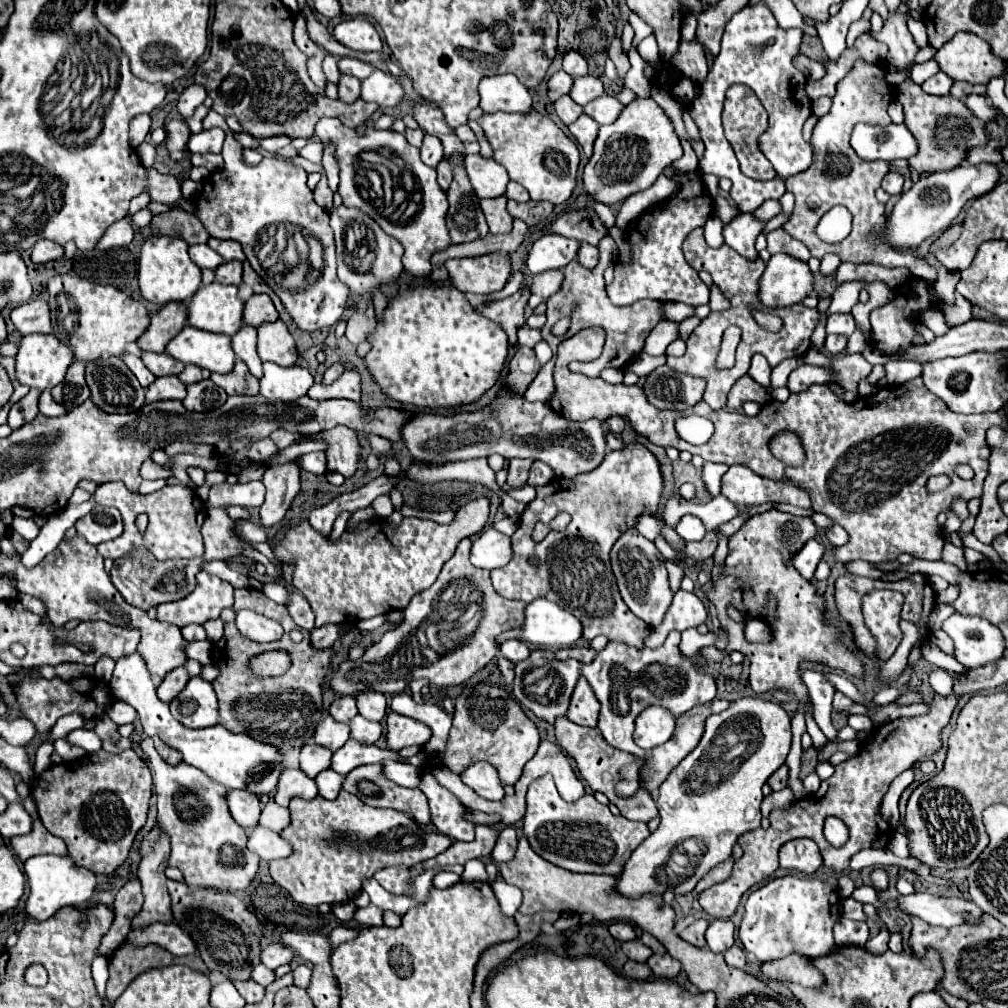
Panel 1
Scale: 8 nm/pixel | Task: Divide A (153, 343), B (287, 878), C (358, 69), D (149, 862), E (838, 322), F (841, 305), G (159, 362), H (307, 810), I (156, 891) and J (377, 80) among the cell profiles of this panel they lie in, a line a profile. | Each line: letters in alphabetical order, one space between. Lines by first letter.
A
B H
C
D I
E
F
G
J

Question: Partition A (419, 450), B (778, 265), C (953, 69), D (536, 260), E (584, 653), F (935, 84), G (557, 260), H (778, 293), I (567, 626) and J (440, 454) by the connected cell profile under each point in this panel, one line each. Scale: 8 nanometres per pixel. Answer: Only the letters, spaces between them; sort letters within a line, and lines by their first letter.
A J
B H
C
D G
E
F
I

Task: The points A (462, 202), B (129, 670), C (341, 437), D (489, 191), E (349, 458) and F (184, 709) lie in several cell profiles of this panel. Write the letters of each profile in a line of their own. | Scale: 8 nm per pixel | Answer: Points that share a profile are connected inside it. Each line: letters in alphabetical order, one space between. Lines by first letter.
A
B
C E
D
F

